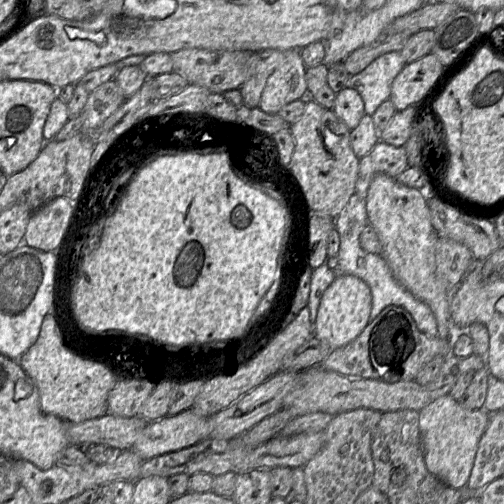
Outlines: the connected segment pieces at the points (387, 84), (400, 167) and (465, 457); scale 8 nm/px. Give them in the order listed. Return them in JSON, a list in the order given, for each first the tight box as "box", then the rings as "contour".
[{"box":[345,51,405,115],"contour":[[[401,51],[385,53],[361,72],[351,75],[345,87],[358,91],[365,114],[372,115],[382,102],[389,99],[392,82],[405,64]]]},{"box":[356,140,407,198],"contour":[[[379,140],[362,158],[359,158],[356,193],[366,198],[367,189],[378,173],[396,178],[407,167],[407,155],[403,146],[396,147]]]},{"box":[419,395,490,489],"contour":[[[444,395],[419,411],[419,428],[428,470],[443,483],[464,489],[469,481],[479,441],[490,420],[486,410],[468,410],[450,395]]]}]

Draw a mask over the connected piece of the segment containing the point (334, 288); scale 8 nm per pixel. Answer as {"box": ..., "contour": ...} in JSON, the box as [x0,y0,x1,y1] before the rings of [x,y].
{"box":[314,275,372,350],"contour":[[[336,275],[333,282],[322,295],[315,322],[314,334],[326,342],[331,347],[331,350],[341,348],[355,340],[370,323],[371,308],[372,293],[366,282],[354,275]]]}

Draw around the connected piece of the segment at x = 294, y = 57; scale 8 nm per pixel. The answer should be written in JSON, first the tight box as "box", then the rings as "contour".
{"box":[259,49,308,114],"contour":[[[300,49],[285,51],[283,61],[268,77],[262,91],[259,108],[276,114],[286,104],[308,97],[306,66],[301,58]]]}

